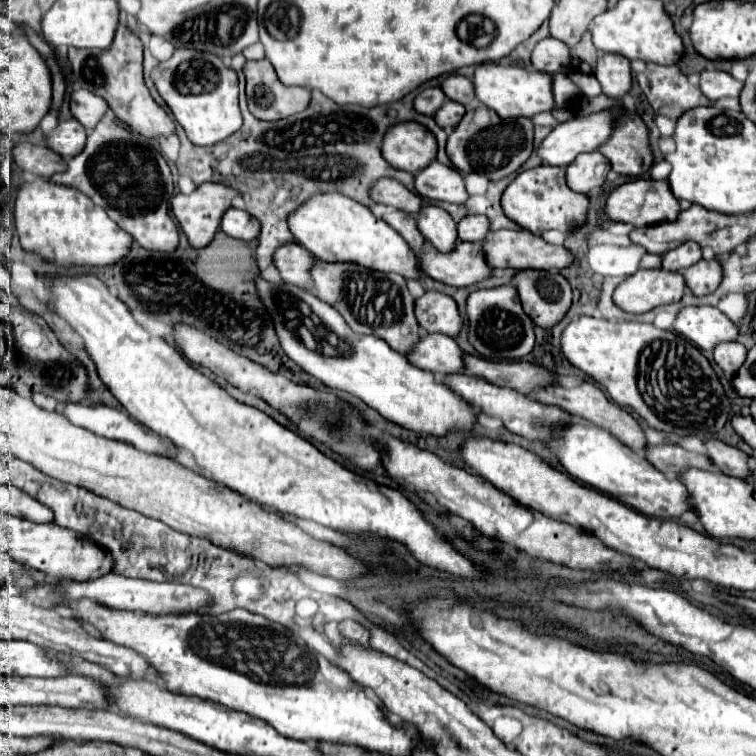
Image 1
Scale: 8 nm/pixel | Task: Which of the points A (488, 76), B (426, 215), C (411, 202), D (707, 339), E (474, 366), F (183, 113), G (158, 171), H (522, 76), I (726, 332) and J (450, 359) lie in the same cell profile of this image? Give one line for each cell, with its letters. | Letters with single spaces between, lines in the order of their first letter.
A H
B
C
D I
E
F
G
J

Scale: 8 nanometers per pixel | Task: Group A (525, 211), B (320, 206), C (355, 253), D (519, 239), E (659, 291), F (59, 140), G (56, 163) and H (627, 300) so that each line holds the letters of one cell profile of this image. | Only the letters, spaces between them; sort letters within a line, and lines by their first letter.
A
B C
D
E H
F
G

